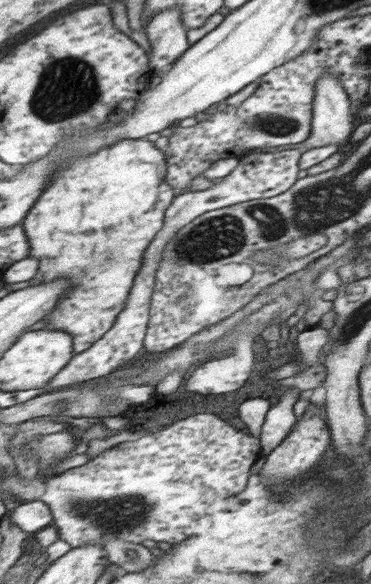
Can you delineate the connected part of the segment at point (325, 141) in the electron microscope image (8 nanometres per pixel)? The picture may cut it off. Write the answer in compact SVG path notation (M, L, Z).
M324 73L322 77L318 77L318 79L314 81L314 87L313 129L312 132L310 132L309 139L306 140L305 143L302 143L302 147L309 150L332 145L332 143L340 146L343 141L348 139L354 128L354 115L350 114L350 102L344 89L342 89L340 75Z

